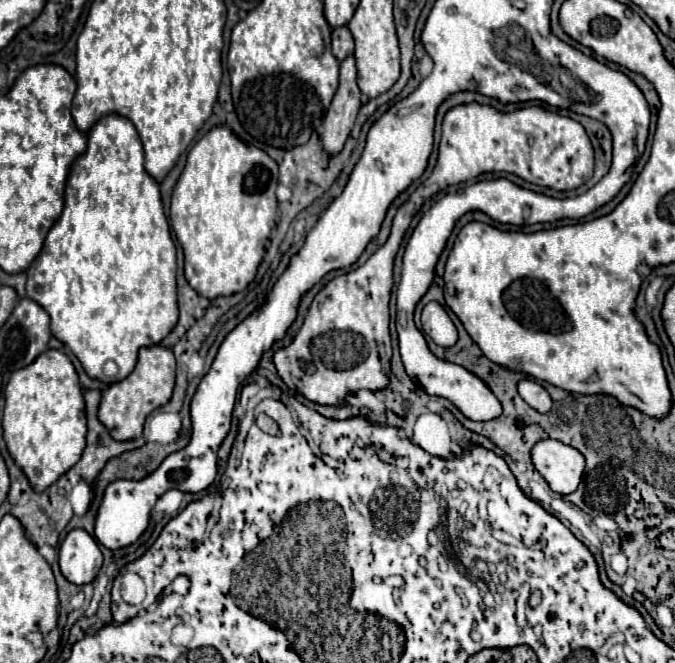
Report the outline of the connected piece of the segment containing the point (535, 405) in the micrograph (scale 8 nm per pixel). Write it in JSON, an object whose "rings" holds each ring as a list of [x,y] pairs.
{"rings":[[[520,379],[520,397],[536,411],[546,413],[552,407],[548,391],[534,379]]]}

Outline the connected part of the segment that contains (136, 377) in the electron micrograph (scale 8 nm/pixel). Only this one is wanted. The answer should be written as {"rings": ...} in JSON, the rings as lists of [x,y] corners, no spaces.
{"rings":[[[162,345],[142,347],[138,353],[138,363],[134,371],[126,379],[112,383],[108,391],[102,395],[100,411],[98,411],[100,421],[110,429],[110,435],[118,441],[140,437],[146,417],[154,409],[170,401],[174,381],[176,381],[176,359],[174,359],[172,349],[162,347]]]}

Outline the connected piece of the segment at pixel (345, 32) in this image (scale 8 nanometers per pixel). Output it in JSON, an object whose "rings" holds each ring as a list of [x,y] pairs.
{"rings":[[[348,27],[332,29],[332,53],[338,61],[342,61],[354,53],[354,37]]]}

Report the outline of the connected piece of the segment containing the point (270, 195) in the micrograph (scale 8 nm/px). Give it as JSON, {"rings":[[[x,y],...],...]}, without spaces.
{"rings":[[[228,125],[212,127],[188,153],[186,167],[174,187],[171,197],[170,219],[176,237],[184,249],[184,273],[192,289],[208,299],[220,295],[232,295],[248,287],[256,277],[256,269],[262,261],[268,235],[276,225],[276,185],[278,165],[262,149],[238,139]]]}

